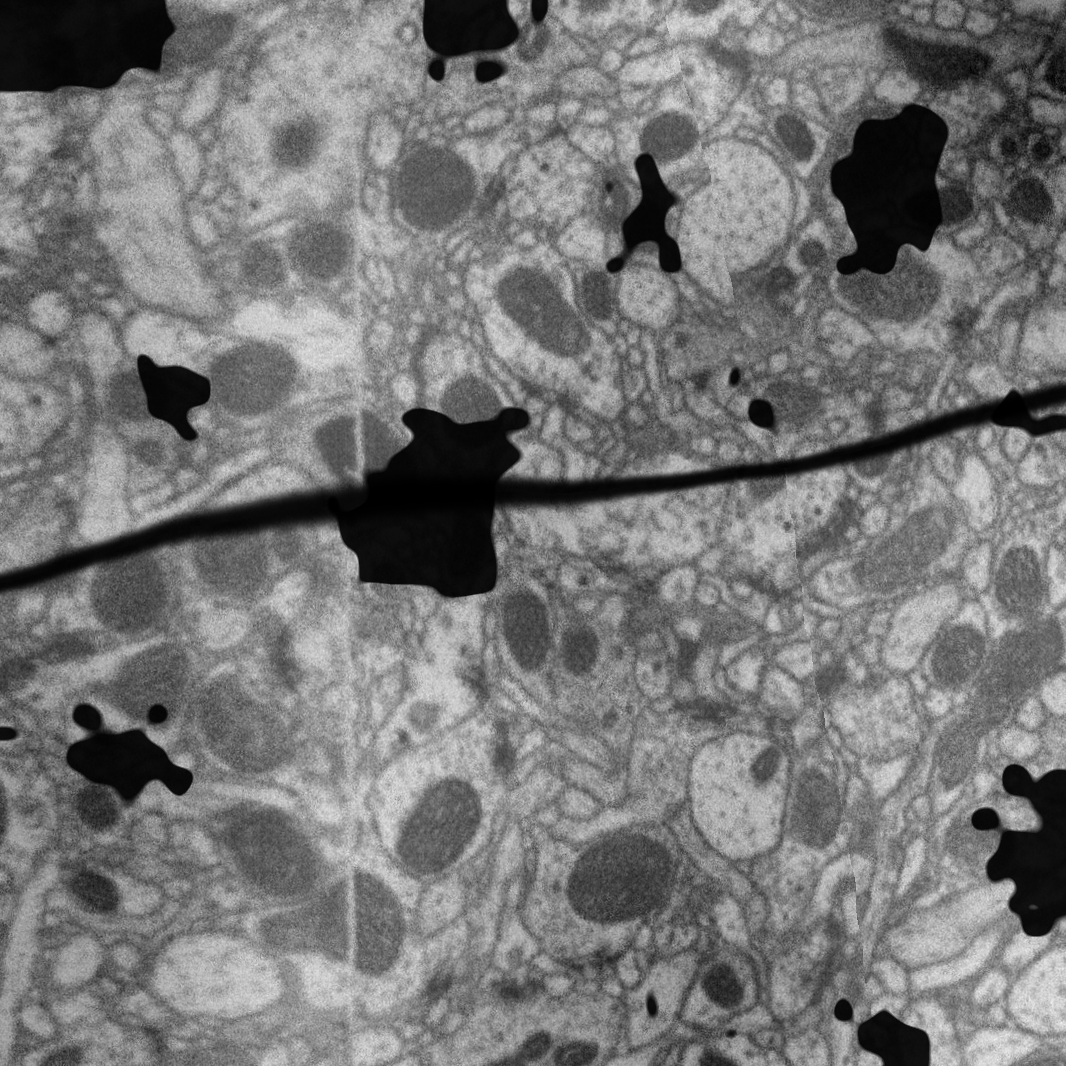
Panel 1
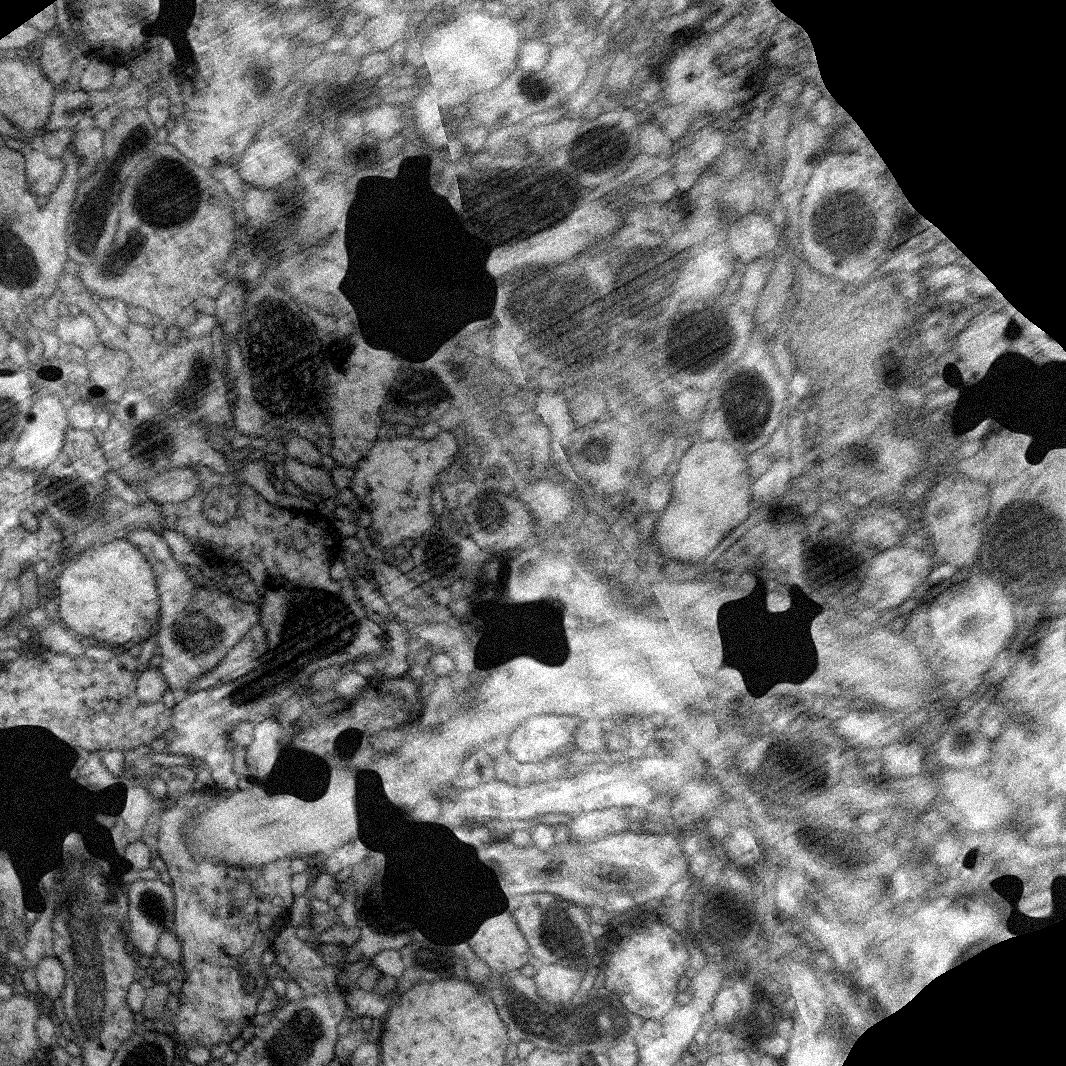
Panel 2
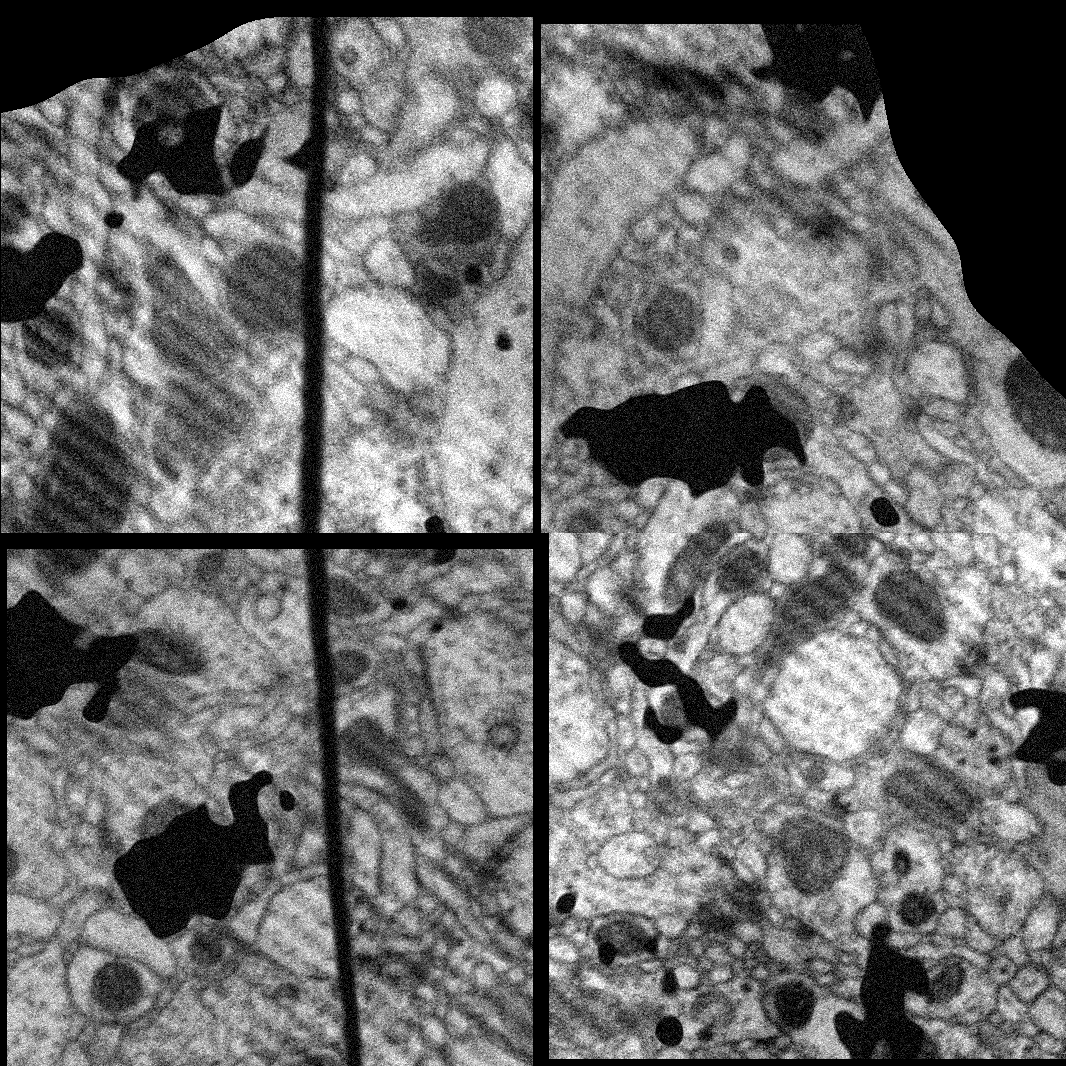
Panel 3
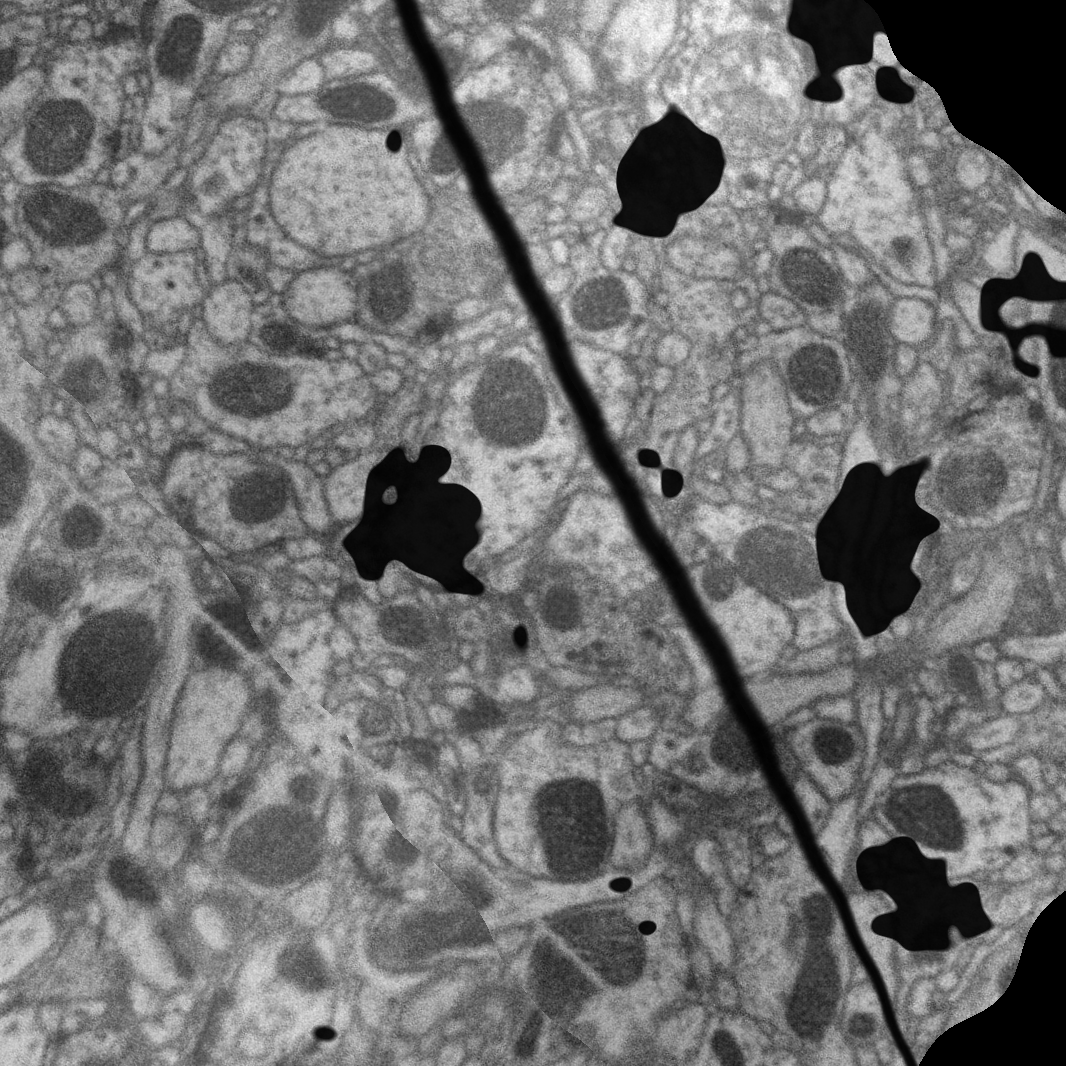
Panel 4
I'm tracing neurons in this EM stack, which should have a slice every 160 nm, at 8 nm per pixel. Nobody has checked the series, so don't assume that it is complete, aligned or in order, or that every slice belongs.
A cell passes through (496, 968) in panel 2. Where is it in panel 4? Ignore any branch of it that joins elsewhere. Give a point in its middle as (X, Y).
(324, 296)

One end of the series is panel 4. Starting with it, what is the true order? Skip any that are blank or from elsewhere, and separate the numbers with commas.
4, 1, 3, 2

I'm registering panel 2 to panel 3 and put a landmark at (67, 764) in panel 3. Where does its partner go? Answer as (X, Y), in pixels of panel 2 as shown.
(206, 307)

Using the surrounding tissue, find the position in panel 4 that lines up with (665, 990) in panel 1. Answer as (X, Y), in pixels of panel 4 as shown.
(807, 797)

